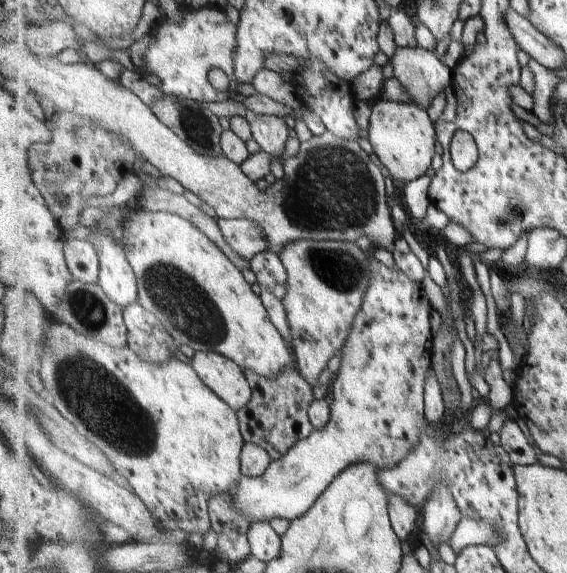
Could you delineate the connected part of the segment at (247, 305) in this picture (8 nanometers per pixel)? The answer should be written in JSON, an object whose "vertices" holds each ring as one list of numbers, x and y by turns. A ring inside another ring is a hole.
{"vertices":[[141,208,131,210,123,224,123,242,127,260,133,266,138,281,138,302,145,309,153,312,163,322,167,331,174,335,175,343,185,357,193,358,196,352,209,353,215,351,223,354,225,357,231,358,242,368,250,367,257,371,257,373,265,374,271,379,277,377,283,368,289,366,296,367,298,365,298,359,293,351,293,347,286,341,286,338,282,336,277,327,275,327,274,322,271,321,270,313,267,311,266,306,263,305,261,296,253,293,253,288,251,289,251,285,245,281,245,277,243,277,243,273,241,273,238,265,235,265,235,262,231,261,231,258,219,247,218,243,214,242,202,229,199,229,192,221,175,212,159,212]]}

